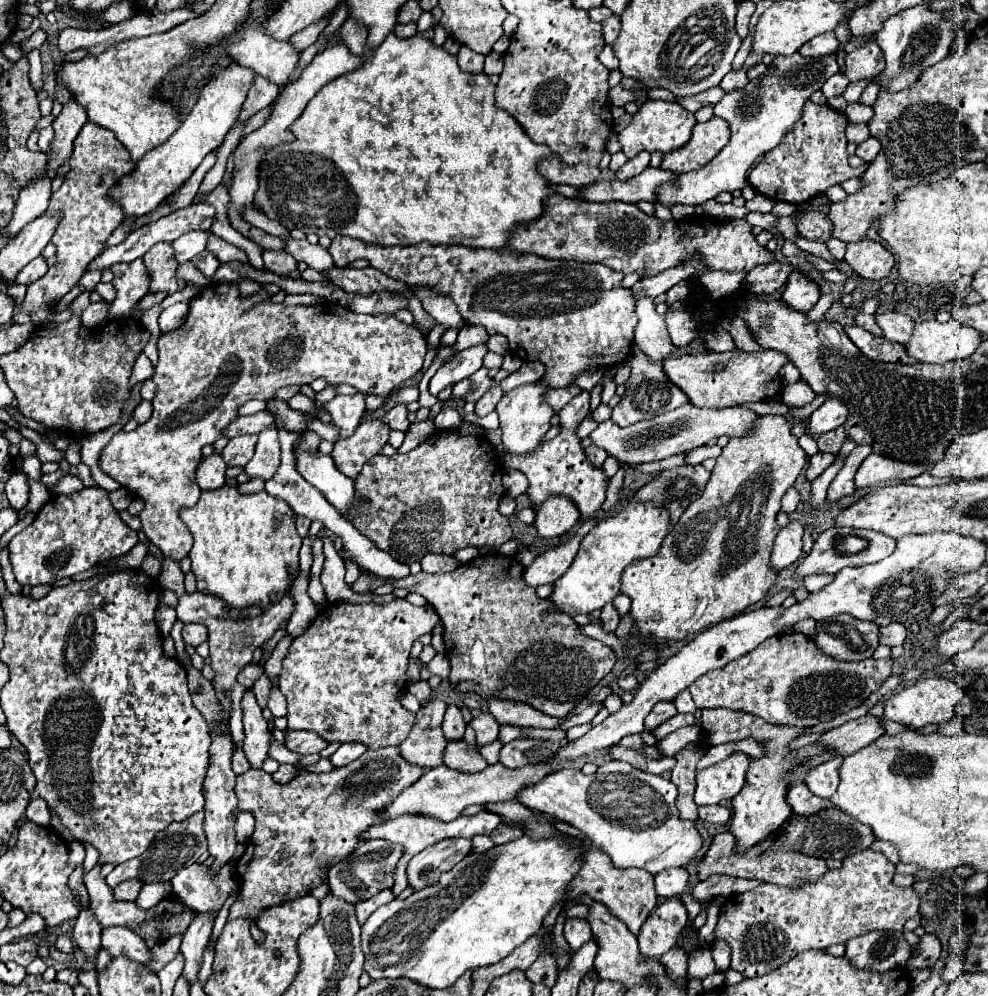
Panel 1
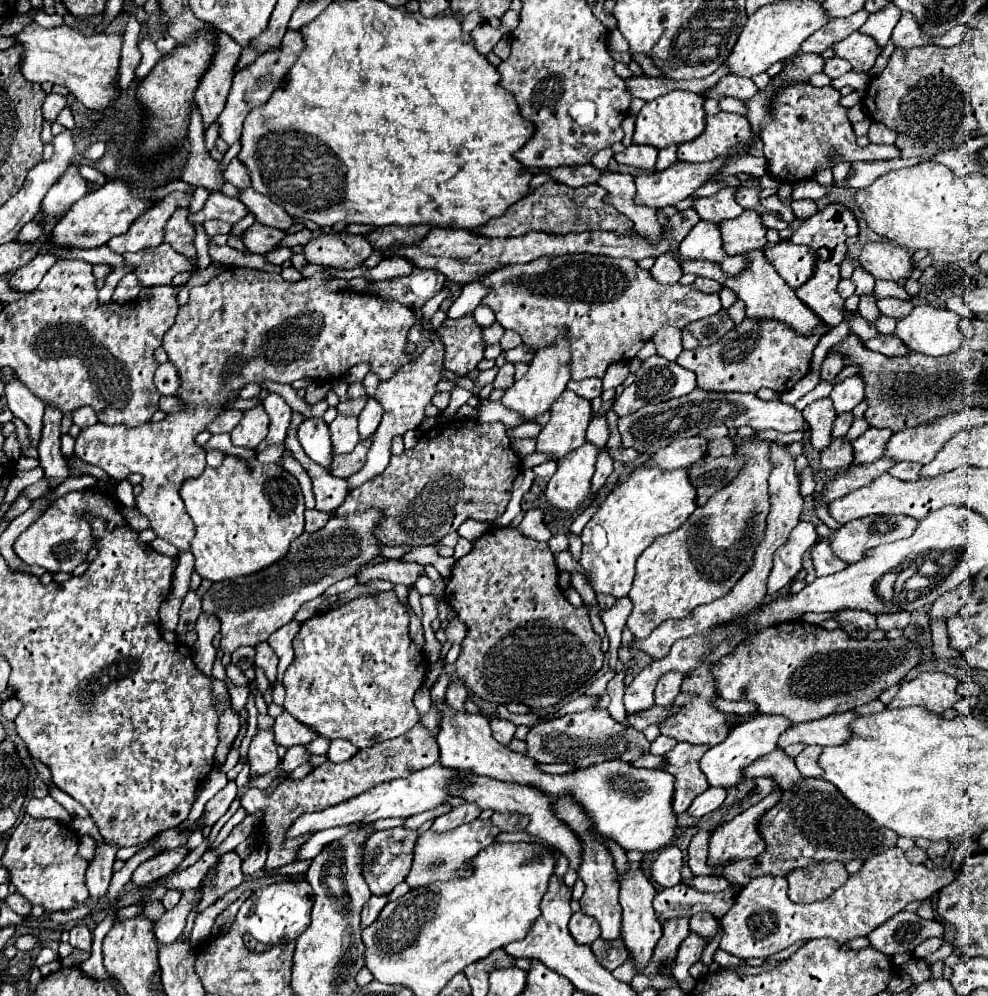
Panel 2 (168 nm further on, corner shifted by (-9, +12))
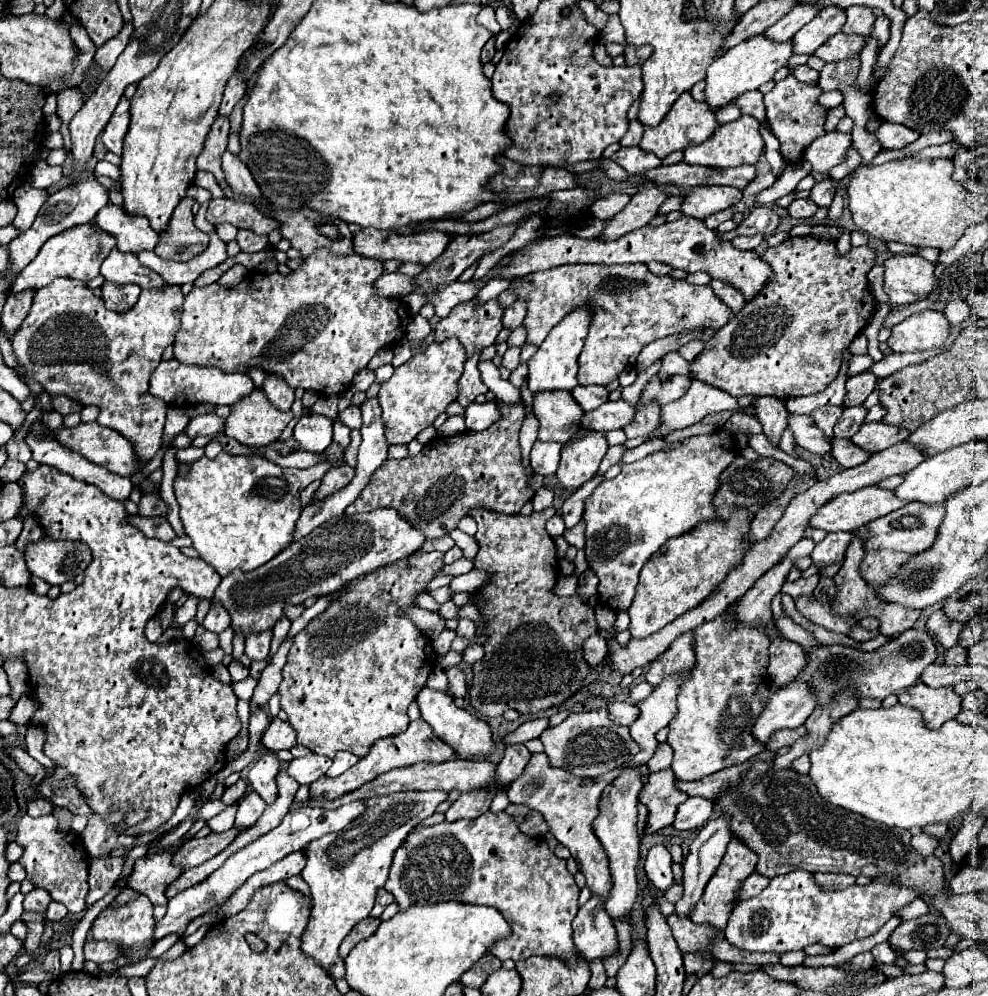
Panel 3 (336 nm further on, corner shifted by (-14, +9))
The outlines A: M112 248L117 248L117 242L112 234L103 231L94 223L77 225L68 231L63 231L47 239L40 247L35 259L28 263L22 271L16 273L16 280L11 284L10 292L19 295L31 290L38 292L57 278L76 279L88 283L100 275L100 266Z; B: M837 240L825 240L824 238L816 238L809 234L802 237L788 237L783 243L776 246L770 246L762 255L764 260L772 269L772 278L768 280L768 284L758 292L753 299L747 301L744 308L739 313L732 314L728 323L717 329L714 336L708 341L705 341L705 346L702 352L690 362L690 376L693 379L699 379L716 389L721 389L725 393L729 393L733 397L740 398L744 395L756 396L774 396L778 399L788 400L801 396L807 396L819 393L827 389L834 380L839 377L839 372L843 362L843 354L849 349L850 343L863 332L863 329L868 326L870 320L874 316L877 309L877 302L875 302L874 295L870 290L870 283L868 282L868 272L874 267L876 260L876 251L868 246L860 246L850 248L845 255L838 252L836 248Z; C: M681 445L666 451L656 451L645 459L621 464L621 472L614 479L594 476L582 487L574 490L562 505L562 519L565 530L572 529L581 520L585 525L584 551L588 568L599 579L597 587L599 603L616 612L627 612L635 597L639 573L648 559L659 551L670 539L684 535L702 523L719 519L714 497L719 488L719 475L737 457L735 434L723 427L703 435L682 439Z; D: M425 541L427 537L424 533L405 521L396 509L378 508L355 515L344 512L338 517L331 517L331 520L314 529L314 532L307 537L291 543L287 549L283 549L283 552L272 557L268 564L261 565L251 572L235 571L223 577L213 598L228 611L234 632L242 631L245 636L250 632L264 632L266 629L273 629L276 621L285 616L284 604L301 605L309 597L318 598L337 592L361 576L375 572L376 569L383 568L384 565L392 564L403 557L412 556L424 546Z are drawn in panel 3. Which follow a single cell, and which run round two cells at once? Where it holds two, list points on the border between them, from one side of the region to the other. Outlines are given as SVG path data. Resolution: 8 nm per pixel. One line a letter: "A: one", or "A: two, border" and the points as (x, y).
A: one
B: one
C: two, border (604, 480), (583, 500), (581, 519)
D: one

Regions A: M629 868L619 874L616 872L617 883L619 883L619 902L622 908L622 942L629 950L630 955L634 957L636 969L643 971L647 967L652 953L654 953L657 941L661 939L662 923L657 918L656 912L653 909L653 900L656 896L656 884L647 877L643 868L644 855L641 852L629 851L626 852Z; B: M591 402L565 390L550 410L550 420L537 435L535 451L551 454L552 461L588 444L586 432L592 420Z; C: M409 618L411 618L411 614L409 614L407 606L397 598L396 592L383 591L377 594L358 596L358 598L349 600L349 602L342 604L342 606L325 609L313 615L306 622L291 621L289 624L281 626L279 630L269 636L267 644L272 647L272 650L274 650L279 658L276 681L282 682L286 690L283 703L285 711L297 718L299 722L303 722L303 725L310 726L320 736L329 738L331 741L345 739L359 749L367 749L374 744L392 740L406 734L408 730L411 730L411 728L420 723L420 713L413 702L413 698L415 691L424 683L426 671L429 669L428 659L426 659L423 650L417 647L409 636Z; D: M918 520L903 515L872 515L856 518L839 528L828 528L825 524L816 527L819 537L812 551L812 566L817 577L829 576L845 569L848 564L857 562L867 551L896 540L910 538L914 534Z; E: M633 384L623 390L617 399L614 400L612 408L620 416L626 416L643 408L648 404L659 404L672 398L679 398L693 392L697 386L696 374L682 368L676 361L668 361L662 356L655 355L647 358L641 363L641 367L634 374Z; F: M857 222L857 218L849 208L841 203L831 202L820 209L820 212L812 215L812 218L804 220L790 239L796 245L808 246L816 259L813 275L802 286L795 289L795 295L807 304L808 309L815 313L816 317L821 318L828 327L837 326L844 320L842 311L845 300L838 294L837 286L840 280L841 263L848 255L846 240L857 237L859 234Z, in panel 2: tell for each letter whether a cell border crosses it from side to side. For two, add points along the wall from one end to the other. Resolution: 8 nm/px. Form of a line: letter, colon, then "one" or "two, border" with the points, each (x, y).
A: one
B: one
C: two, border (302, 623), (292, 637), (291, 647), (293, 656), (283, 672), (282, 681)
D: two, border (819, 538), (824, 538), (829, 543), (830, 549), (847, 564)
E: one
F: one

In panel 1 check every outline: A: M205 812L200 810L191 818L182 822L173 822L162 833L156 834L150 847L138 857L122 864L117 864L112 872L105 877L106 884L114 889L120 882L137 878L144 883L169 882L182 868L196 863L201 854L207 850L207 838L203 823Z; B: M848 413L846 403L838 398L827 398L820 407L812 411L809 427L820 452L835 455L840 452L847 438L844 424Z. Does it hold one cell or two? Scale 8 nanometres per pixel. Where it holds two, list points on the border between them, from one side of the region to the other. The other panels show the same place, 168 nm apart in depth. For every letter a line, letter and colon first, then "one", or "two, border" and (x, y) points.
A: one
B: two, border (843, 425), (820, 433), (815, 437)

